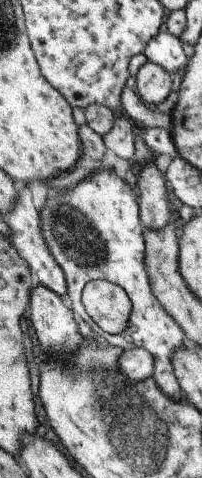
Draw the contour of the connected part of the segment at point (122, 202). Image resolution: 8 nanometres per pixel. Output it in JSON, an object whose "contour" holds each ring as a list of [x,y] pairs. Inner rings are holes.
{"contour":[[[96,169],[74,183],[70,190],[45,198],[44,205],[37,211],[46,248],[65,276],[65,294],[70,300],[70,309],[88,324],[94,337],[124,351],[129,348],[147,350],[153,358],[151,376],[157,387],[175,401],[182,399],[171,367],[171,354],[174,349],[184,347],[186,338],[150,290],[144,262],[144,228],[139,221],[139,207],[130,186],[112,169]],[[96,279],[118,285],[131,302],[126,328],[118,334],[111,335],[98,328],[81,305],[83,286]]]}

